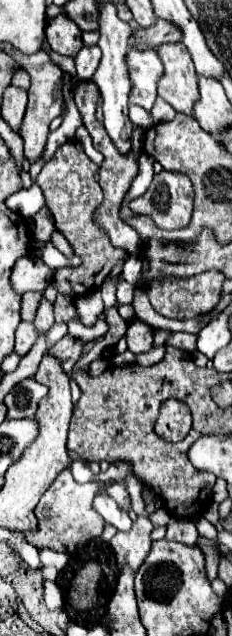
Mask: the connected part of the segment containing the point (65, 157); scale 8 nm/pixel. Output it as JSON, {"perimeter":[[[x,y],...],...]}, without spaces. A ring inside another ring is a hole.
{"perimeter":[[[72,138],[56,150],[54,160],[50,160],[50,164],[46,164],[42,168],[42,172],[38,174],[38,178],[34,180],[44,192],[46,204],[56,220],[56,230],[60,230],[64,234],[64,238],[70,242],[74,254],[82,258],[82,264],[78,268],[68,268],[68,270],[58,268],[58,270],[54,270],[54,276],[52,276],[52,286],[58,290],[58,294],[66,294],[70,298],[78,298],[78,294],[98,290],[102,286],[104,278],[112,272],[112,268],[118,262],[128,260],[128,252],[122,248],[114,248],[110,244],[110,240],[106,240],[106,234],[100,232],[96,224],[92,224],[92,212],[102,202],[102,188],[94,180],[96,170],[98,170],[98,164],[94,164],[86,156],[80,140]],[[102,270],[104,270],[104,276],[98,276]],[[74,286],[84,286],[84,288],[74,288]]]}

